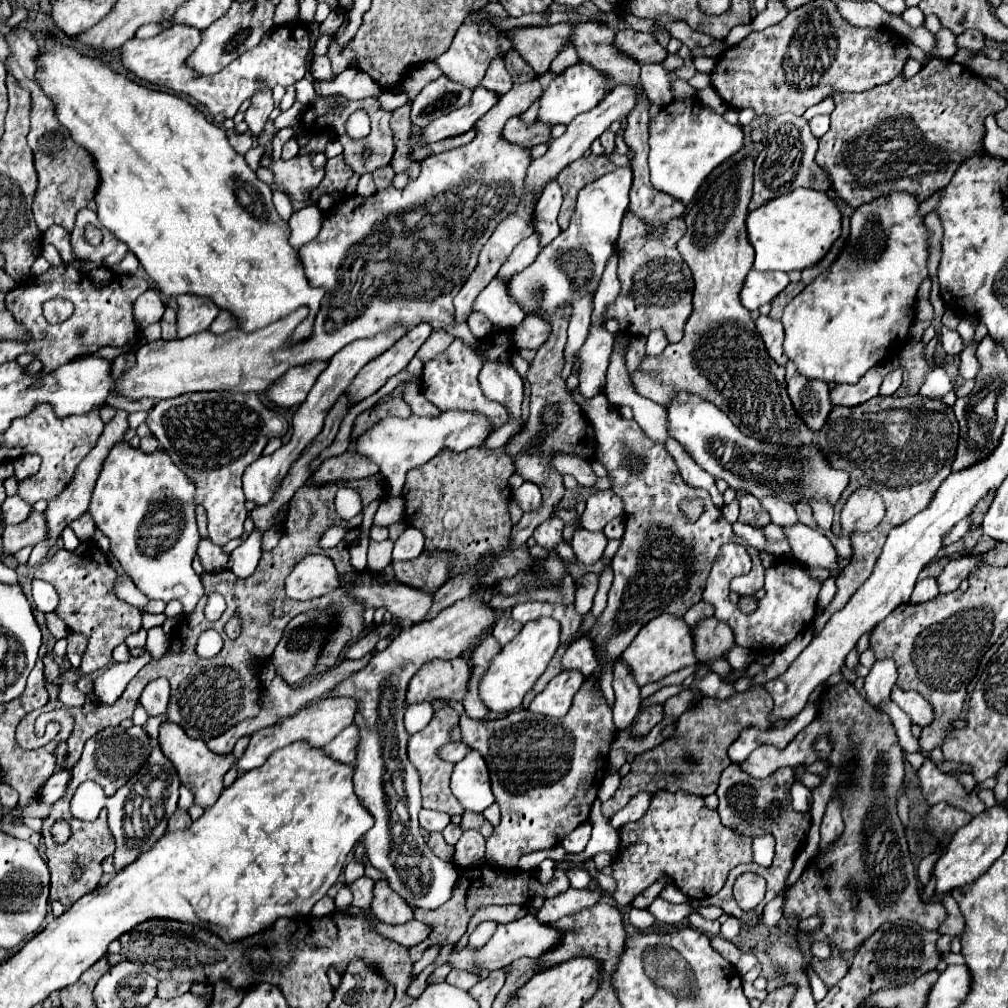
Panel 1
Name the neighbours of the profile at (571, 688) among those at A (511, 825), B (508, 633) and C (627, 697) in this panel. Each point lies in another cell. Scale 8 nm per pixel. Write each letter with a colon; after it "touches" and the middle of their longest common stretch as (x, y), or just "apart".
A: touches (562, 715)
B: apart
C: apart

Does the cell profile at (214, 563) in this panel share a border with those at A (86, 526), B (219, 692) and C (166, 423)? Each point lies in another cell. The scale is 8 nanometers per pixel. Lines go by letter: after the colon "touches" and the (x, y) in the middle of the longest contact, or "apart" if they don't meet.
A: apart
B: touches (217, 570)
C: touches (213, 542)

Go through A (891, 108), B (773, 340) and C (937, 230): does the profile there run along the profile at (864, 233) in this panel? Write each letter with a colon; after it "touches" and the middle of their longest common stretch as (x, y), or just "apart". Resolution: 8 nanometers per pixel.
A: touches (888, 193)
B: touches (783, 340)
C: touches (928, 244)

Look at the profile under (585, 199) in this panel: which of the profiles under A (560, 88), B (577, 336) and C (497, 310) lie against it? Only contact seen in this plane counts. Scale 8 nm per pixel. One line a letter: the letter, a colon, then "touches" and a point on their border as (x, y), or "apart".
A: apart
B: touches (580, 299)
C: touches (514, 301)

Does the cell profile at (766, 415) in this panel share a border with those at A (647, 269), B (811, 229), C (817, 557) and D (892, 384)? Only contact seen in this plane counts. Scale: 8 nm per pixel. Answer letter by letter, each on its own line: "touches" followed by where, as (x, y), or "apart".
A: touches (692, 279)
B: touches (749, 240)
C: apart
D: apart

